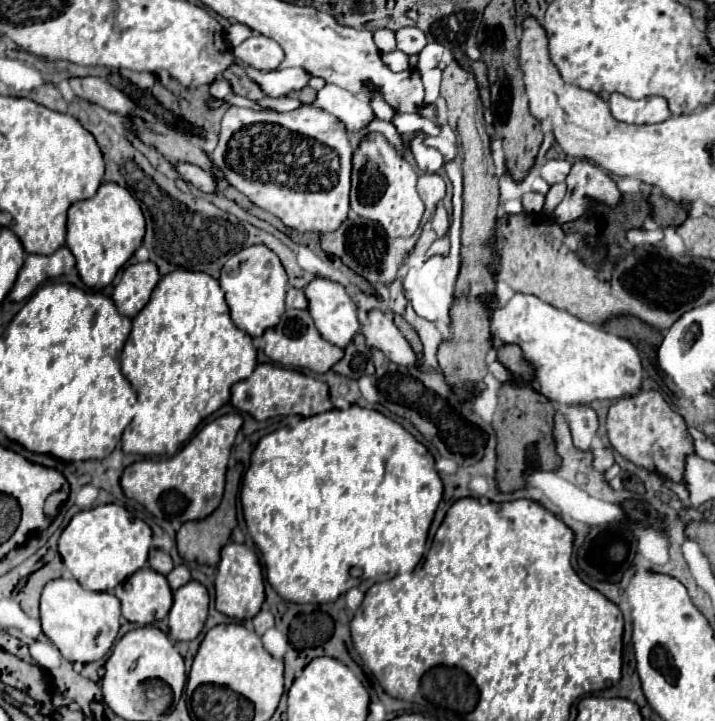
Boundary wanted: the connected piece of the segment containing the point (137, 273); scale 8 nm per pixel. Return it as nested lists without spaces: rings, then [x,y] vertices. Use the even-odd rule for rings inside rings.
[[[152,261],[134,263],[126,267],[120,277],[120,283],[114,287],[114,293],[112,293],[112,299],[120,315],[126,315],[130,319],[136,317],[148,303],[158,279],[160,279],[160,273],[156,265],[152,265]]]

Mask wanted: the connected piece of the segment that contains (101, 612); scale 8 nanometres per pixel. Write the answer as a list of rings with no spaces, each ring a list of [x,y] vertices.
[[[54,579],[48,581],[42,591],[40,619],[44,635],[58,649],[68,649],[70,663],[92,663],[102,659],[118,637],[120,601],[112,593],[92,593],[82,589],[76,579]]]

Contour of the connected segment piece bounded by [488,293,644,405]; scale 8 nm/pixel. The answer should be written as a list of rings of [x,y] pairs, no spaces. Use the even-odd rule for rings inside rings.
[[[518,293],[504,305],[492,299],[488,307],[492,311],[492,339],[522,347],[524,359],[536,367],[536,389],[550,401],[576,405],[640,393],[644,369],[638,349],[630,341],[606,333],[566,311],[558,311],[532,295]]]

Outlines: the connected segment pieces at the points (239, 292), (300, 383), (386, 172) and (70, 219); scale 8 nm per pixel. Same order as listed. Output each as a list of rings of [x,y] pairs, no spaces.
[[[252,245],[232,255],[224,263],[218,281],[226,295],[226,303],[230,307],[230,317],[234,325],[246,331],[250,337],[260,337],[264,329],[280,321],[284,313],[284,293],[286,293],[288,277],[276,253],[272,253],[266,245]]]
[[[272,363],[258,365],[248,379],[238,381],[232,387],[232,405],[238,411],[250,413],[258,421],[264,421],[264,419],[270,419],[276,415],[312,417],[312,415],[334,409],[334,405],[330,401],[330,389],[324,381],[318,381],[318,379],[308,377],[304,373],[298,373],[294,369],[278,367]]]
[[[372,133],[360,143],[360,147],[354,151],[352,165],[352,211],[368,221],[380,223],[388,237],[414,235],[424,213],[424,203],[416,191],[416,171],[412,165],[400,153],[396,153],[382,133]]]
[[[102,183],[92,199],[74,203],[67,212],[66,247],[76,259],[76,269],[84,285],[104,289],[116,273],[142,245],[146,223],[136,199],[116,183]]]

